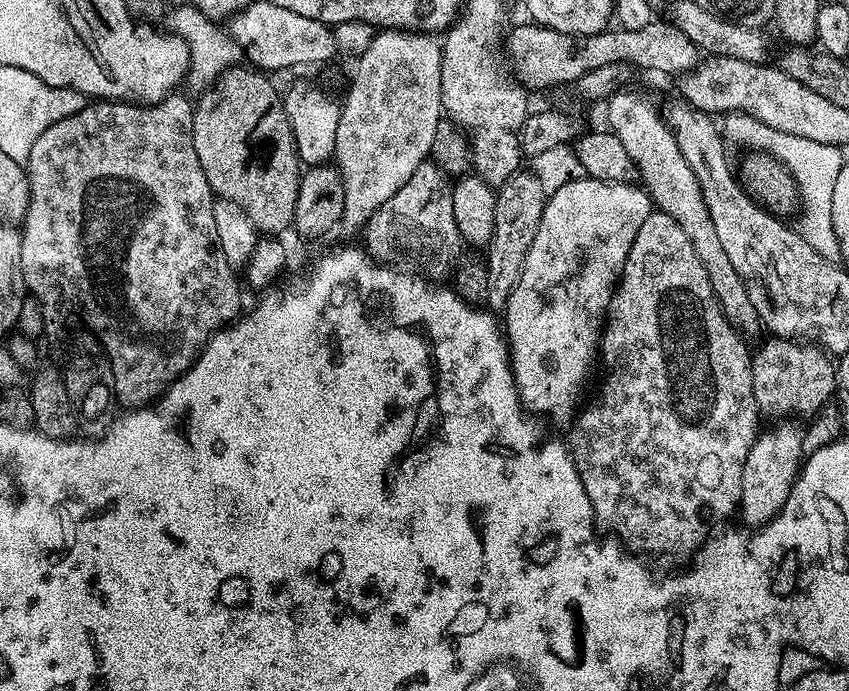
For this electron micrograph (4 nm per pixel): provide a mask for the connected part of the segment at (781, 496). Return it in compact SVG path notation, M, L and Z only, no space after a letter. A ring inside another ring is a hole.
M776 422L773 428L768 428L757 435L754 446L750 446L750 450L746 456L746 466L742 466L742 498L740 499L740 507L738 516L749 529L759 529L760 525L768 524L782 510L782 506L786 502L786 498L790 494L790 490L794 486L797 476L800 474L802 461L805 459L806 451L804 448L804 432L801 425L796 422Z

